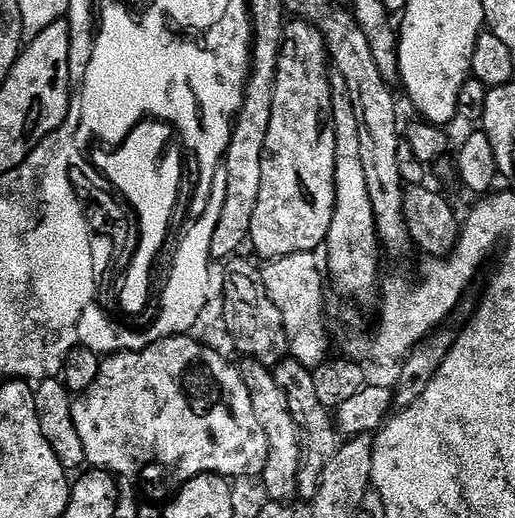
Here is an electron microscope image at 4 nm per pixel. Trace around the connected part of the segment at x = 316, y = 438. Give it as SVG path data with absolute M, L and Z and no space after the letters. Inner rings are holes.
M285 358L272 368L276 378L276 386L285 394L290 412L298 427L302 457L298 461L298 491L302 494L313 494L318 488L322 474L322 467L326 465L328 453L337 449L340 436L336 431L335 423L327 409L323 408L320 398L316 398L316 382L311 369L305 368L300 361ZM327 451L327 452L326 452Z

